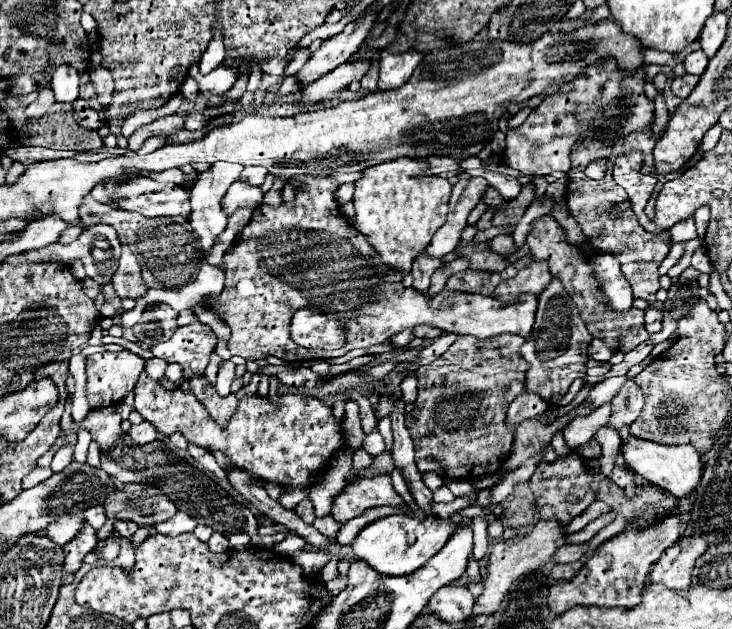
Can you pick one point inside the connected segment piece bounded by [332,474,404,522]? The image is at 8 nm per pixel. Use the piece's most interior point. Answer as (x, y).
(368, 492)

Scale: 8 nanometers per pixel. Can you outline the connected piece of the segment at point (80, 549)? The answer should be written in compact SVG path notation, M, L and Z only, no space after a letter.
M76 538L74 542L64 546L64 570L66 570L66 574L74 574L82 566L84 554L88 552L88 546L84 546L84 538Z

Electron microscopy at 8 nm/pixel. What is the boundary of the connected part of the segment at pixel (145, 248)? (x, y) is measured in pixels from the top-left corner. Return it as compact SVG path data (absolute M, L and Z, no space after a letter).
M90 194L82 200L80 220L88 222L90 225L104 223L112 226L118 232L120 240L126 246L130 246L130 250L136 254L138 264L142 268L144 284L148 288L178 290L178 288L194 282L198 276L200 264L204 260L204 252L198 244L198 236L192 232L188 222L176 224L174 218L160 218L160 232L156 232L156 228L152 228L150 220L146 220L144 216L100 204Z

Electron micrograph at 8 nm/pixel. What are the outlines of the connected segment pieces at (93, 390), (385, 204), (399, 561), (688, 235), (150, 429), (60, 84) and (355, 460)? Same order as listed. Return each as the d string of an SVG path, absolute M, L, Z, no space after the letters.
M122 350L122 352L100 352L94 356L88 356L86 360L86 396L90 410L106 408L106 406L114 406L118 402L124 400L124 396L128 392L132 392L132 388L138 382L138 376L144 370L144 358Z
M396 158L364 170L364 176L356 182L354 226L366 236L382 262L400 274L412 270L416 256L428 248L436 230L446 224L452 186L444 178L424 176L426 168L426 160Z
M436 514L416 518L416 516L386 516L368 524L352 542L352 552L358 560L368 560L368 564L380 574L388 576L406 576L426 564L436 552L444 548L450 536L458 530L460 524L444 520Z
M686 218L678 224L674 224L670 228L670 234L672 234L672 244L678 244L678 242L688 242L692 238L698 238L696 234L696 226L694 226L694 218Z
M142 422L138 426L132 426L128 434L130 434L130 438L136 444L148 444L148 442L154 442L158 438L158 430L152 424L148 424L148 422Z
M58 66L52 74L52 90L56 94L56 102L74 102L78 98L78 82L80 74L74 66Z
M357 449L354 451L352 458L352 466L353 468L358 468L358 470L362 470L362 468L368 468L368 466L372 466L372 456L369 455L364 449Z

